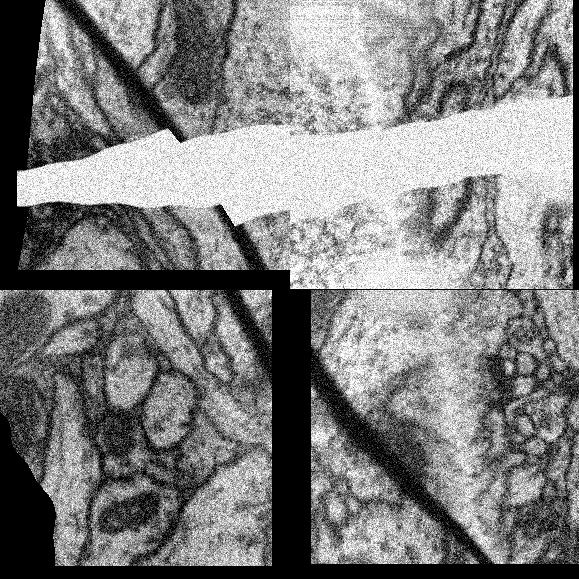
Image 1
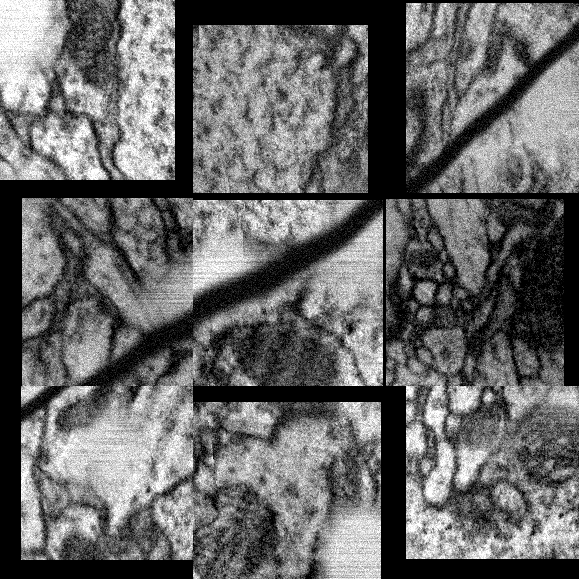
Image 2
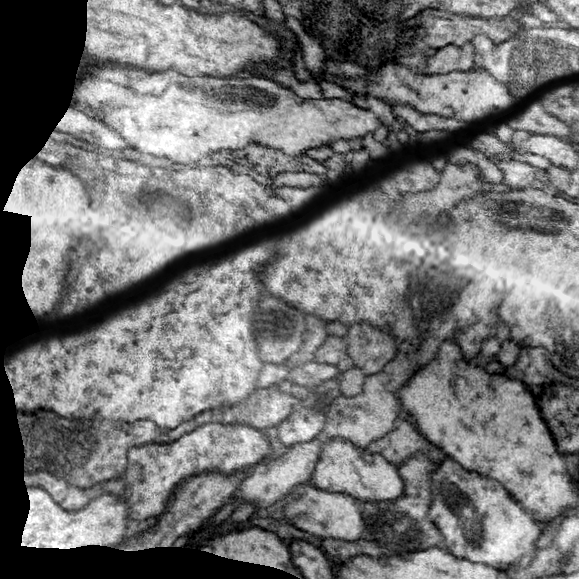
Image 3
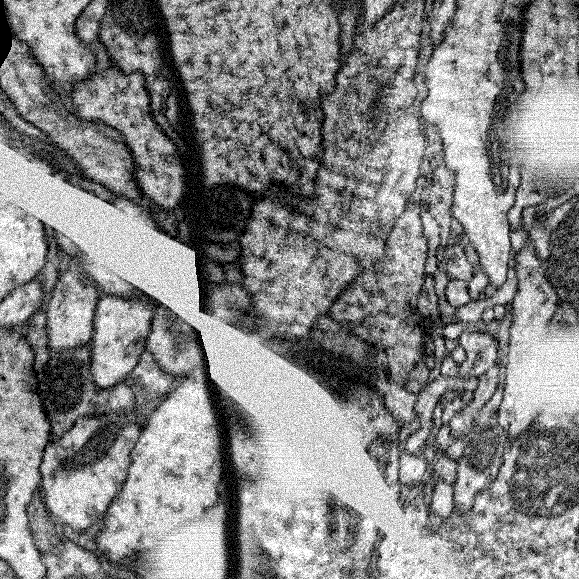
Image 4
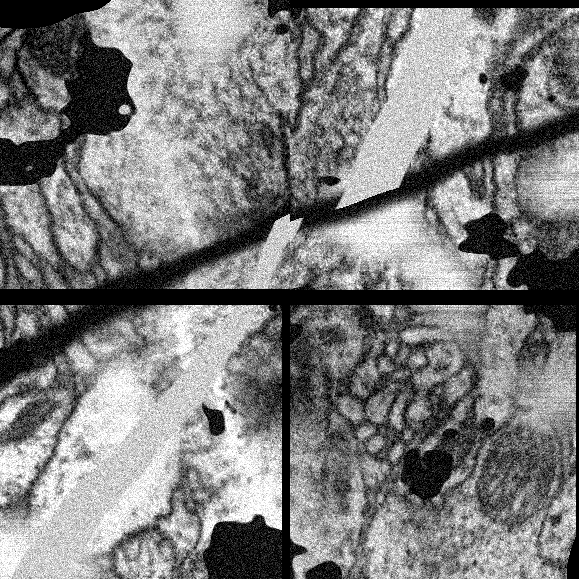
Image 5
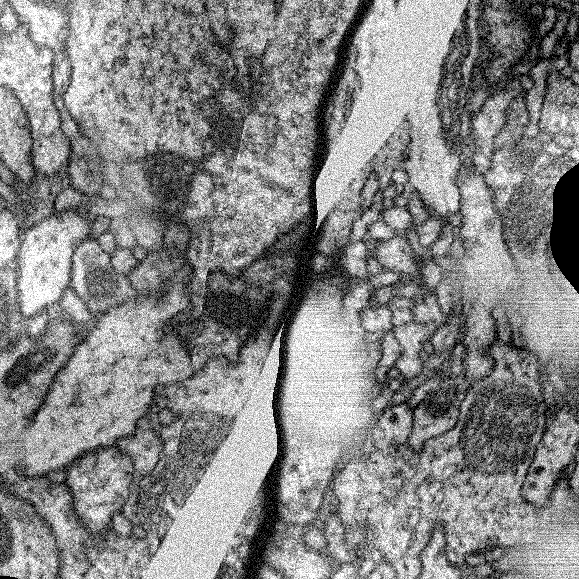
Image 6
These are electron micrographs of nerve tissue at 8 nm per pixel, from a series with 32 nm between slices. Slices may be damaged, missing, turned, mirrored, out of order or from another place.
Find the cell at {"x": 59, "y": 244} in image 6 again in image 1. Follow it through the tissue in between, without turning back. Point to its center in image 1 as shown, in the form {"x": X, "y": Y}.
{"x": 168, "y": 417}

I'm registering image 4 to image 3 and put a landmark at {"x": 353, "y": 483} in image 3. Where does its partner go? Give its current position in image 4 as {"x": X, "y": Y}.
{"x": 104, "y": 338}

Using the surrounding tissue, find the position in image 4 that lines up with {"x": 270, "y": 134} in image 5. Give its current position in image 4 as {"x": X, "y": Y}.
{"x": 307, "y": 101}

